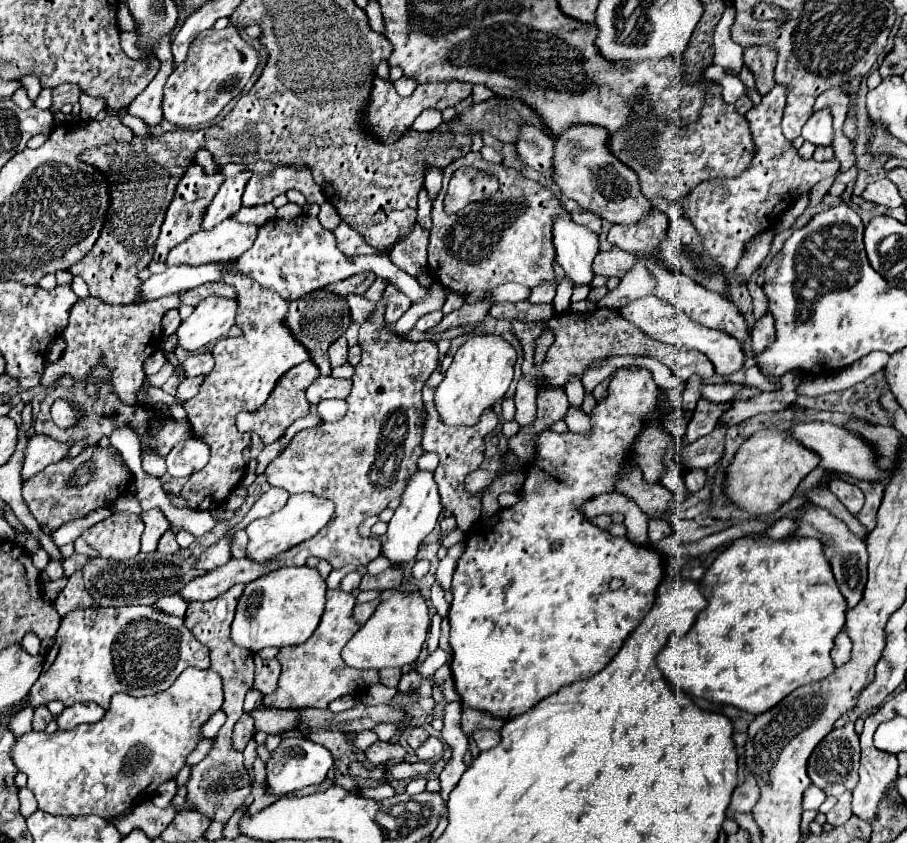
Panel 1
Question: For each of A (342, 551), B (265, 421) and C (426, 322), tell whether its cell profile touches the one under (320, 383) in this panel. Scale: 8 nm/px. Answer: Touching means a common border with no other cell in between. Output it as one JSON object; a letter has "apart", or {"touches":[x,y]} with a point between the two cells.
{"A":{"touches":[351,390]},"B":{"touches":[307,388]},"C":"apart"}

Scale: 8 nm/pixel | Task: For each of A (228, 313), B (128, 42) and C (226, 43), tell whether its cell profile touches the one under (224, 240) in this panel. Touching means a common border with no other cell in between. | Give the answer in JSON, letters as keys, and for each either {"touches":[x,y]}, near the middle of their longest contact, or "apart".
{"A":"apart","B":"apart","C":"apart"}

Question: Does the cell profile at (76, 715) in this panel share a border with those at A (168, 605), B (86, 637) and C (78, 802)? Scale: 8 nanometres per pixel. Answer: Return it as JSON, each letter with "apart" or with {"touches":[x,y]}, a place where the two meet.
{"A":"apart","B":{"touches":[87,701]},"C":{"touches":[84,722]}}

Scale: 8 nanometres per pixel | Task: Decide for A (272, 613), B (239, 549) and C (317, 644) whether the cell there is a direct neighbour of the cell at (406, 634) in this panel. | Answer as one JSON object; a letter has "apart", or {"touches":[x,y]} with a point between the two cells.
{"A":"apart","B":"apart","C":{"touches":[348,664]}}

